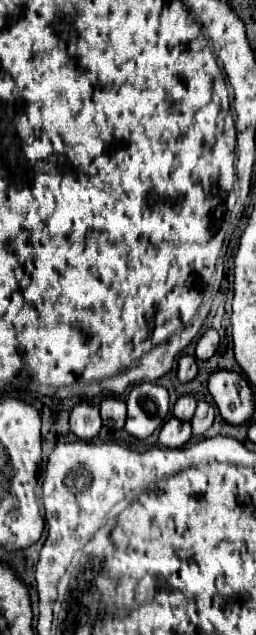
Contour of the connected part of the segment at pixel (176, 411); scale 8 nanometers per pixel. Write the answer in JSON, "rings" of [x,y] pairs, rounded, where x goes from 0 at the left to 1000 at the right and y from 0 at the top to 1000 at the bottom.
{"rings":[[[715,622],[691,628],[684,641],[676,641],[676,657],[691,660],[715,660],[715,663],[738,663],[762,650],[762,625],[754,622]]]}

